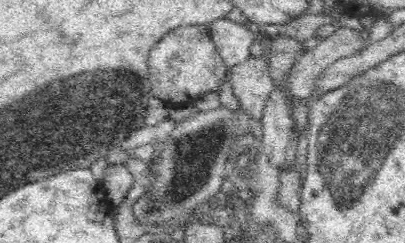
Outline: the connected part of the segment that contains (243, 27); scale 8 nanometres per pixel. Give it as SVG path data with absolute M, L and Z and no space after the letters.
M225 17L207 24L216 50L228 68L242 64L252 55L250 48L259 29L248 24L236 23Z

